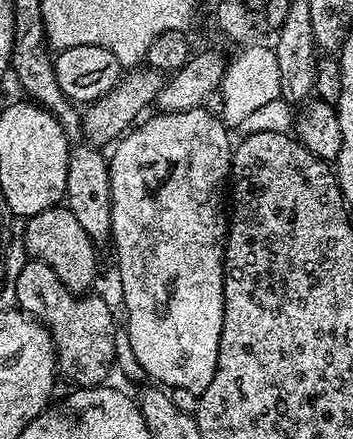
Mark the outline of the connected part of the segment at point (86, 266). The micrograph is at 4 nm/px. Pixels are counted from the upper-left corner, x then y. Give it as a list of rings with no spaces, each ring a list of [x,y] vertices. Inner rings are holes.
[[[55,205],[39,215],[28,218],[25,225],[24,252],[34,261],[42,261],[55,271],[62,283],[74,295],[90,292],[97,277],[97,253],[95,242],[83,231],[79,219],[64,205]]]

